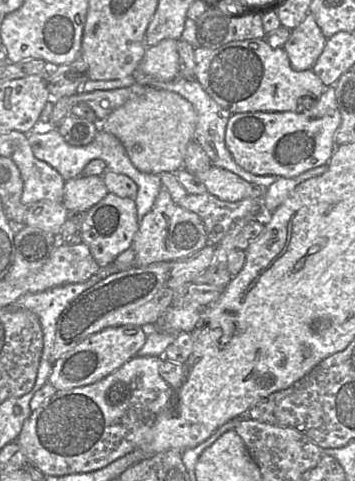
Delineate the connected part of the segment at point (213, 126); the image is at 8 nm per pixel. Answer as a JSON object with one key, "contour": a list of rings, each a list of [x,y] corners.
{"contour":[[[137,68],[132,75],[129,75],[122,79],[96,81],[88,79],[79,88],[79,93],[89,93],[96,90],[113,90],[118,88],[124,88],[129,87],[136,82],[143,86],[151,86],[154,88],[169,90],[178,93],[193,105],[197,113],[195,141],[197,141],[206,152],[213,166],[229,170],[244,179],[245,181],[254,185],[258,185],[262,188],[268,188],[271,184],[274,183],[274,181],[276,181],[276,179],[278,178],[277,176],[255,175],[247,172],[235,162],[225,143],[226,127],[231,113],[221,107],[217,102],[215,102],[196,79],[185,79],[181,76],[177,76],[174,80],[170,82],[162,82],[144,74]]]}

